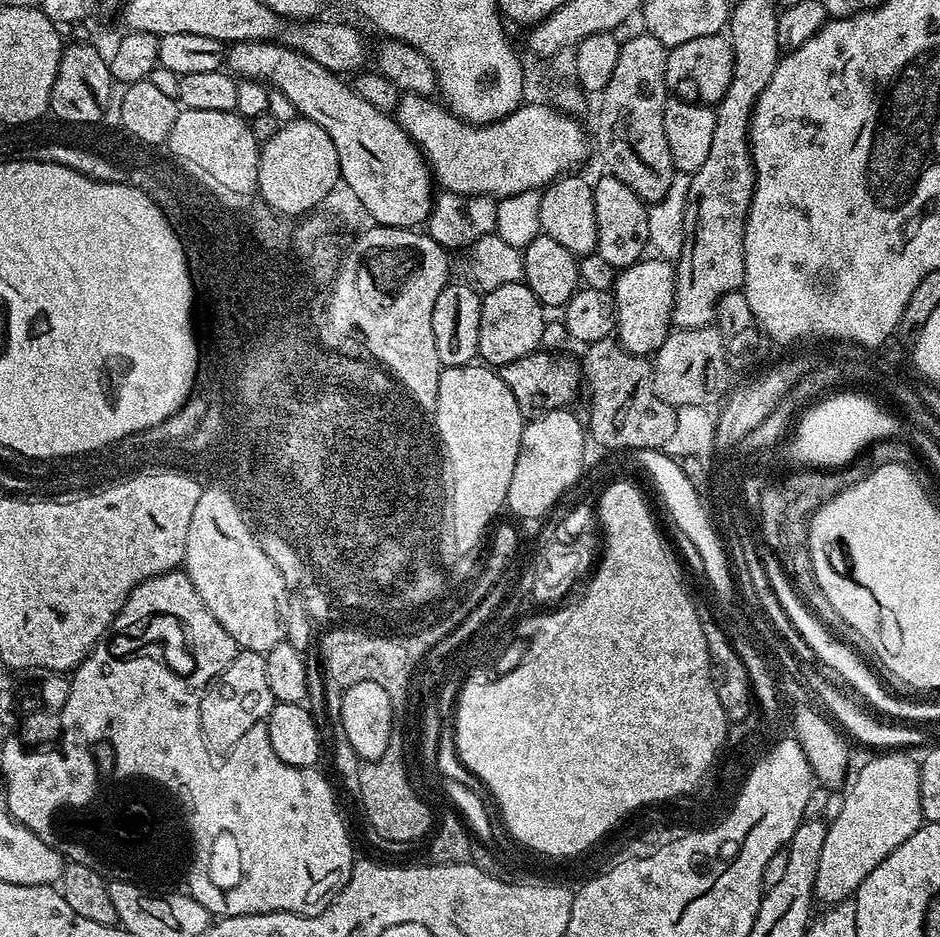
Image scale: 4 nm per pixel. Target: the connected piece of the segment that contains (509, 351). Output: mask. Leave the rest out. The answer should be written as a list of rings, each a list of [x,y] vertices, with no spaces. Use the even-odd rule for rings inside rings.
[[[521,282],[499,285],[496,290],[483,293],[480,309],[482,310],[482,318],[478,322],[478,356],[485,365],[499,366],[518,362],[518,358],[526,358],[543,345],[540,343],[544,340],[546,309],[543,304],[538,302],[538,298],[534,298],[534,294],[528,289],[527,284]]]

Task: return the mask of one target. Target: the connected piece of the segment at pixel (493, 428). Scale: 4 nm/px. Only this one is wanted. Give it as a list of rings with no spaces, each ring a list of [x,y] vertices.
[[[473,362],[466,366],[458,366],[457,368],[444,368],[441,371],[438,378],[438,398],[434,429],[436,435],[439,436],[439,442],[446,446],[448,477],[452,479],[452,504],[454,505],[454,530],[450,533],[450,540],[458,550],[464,550],[467,554],[474,553],[473,551],[480,544],[480,539],[484,535],[486,535],[485,537],[489,535],[490,529],[493,527],[492,519],[499,514],[500,508],[502,512],[502,509],[507,505],[510,478],[514,474],[514,462],[518,462],[518,450],[522,446],[522,434],[524,433],[525,423],[522,410],[518,410],[518,402],[514,402],[514,394],[510,394],[510,386],[506,386],[506,382],[502,382],[499,371],[493,370],[480,362]]]

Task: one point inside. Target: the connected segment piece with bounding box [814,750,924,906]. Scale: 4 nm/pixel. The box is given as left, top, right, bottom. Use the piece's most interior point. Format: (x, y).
(882, 808)

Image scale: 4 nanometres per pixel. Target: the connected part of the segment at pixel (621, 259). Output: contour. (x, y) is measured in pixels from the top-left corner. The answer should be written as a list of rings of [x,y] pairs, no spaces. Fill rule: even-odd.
[[[604,174],[600,181],[592,184],[594,194],[594,218],[598,222],[598,242],[596,251],[610,266],[618,270],[628,268],[631,264],[637,264],[645,259],[649,251],[648,235],[650,234],[650,222],[648,221],[649,205],[626,186],[618,178]]]

